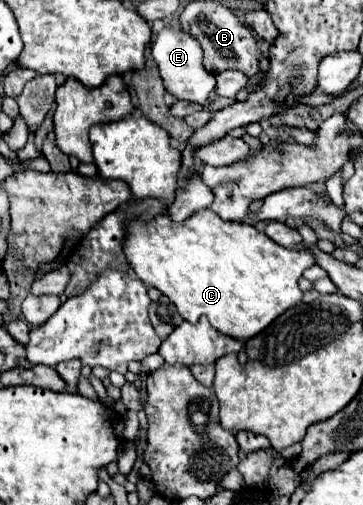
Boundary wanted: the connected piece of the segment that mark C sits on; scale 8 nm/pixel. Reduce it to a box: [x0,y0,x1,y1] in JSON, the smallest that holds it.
[122,208,316,340]

